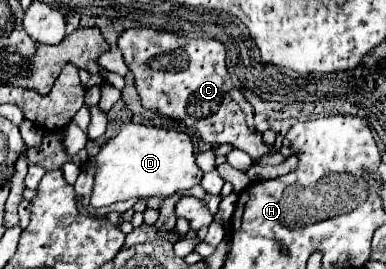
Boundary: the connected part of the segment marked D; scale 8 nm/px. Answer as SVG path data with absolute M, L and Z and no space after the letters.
M122 124L118 134L110 138L94 158L96 176L92 188L92 206L102 208L128 198L170 196L178 190L196 186L202 178L192 152L192 140L184 132L162 130L144 124Z

